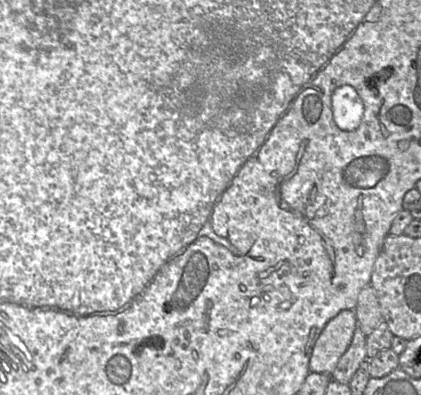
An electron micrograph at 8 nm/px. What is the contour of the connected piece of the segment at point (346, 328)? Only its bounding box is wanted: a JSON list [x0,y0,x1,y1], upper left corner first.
[309,310,357,376]

